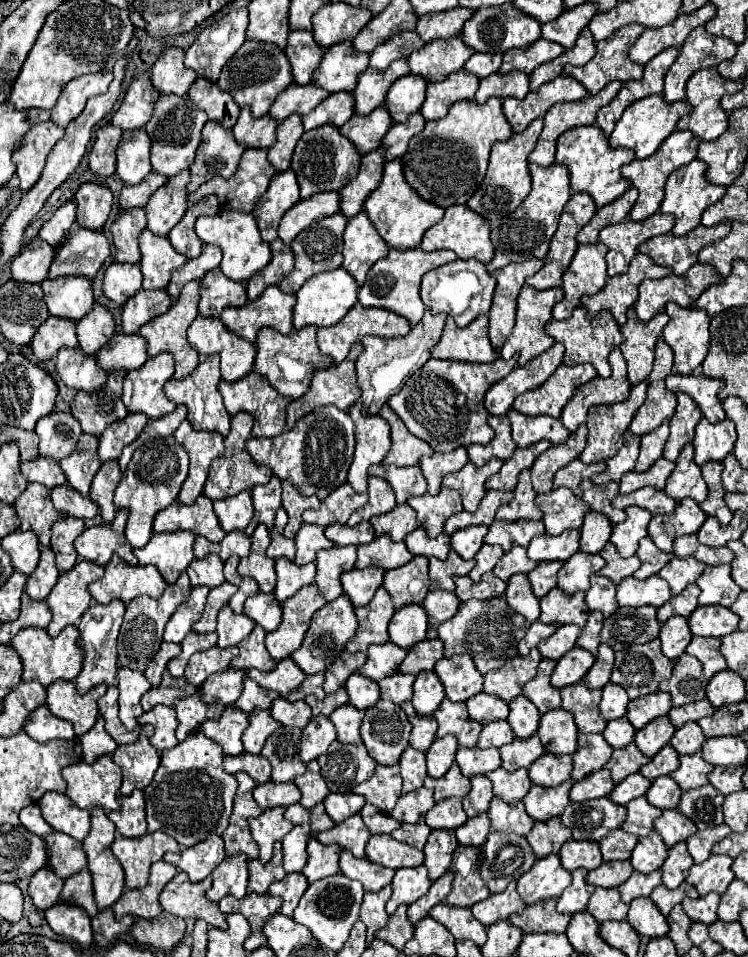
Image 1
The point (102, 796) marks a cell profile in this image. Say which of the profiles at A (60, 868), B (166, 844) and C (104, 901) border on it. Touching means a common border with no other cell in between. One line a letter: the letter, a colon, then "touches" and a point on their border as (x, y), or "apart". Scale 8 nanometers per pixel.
A: apart
B: apart
C: touches (101, 807)

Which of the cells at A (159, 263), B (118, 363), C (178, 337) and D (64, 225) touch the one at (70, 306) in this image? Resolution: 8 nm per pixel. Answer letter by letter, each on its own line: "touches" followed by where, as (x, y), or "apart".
A: apart
B: apart
C: apart
D: apart

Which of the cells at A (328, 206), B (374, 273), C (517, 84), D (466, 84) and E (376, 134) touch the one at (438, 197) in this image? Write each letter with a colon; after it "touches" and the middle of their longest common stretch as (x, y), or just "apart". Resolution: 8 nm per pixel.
A: apart
B: apart
C: touches (488, 99)
D: touches (449, 108)
E: apart

